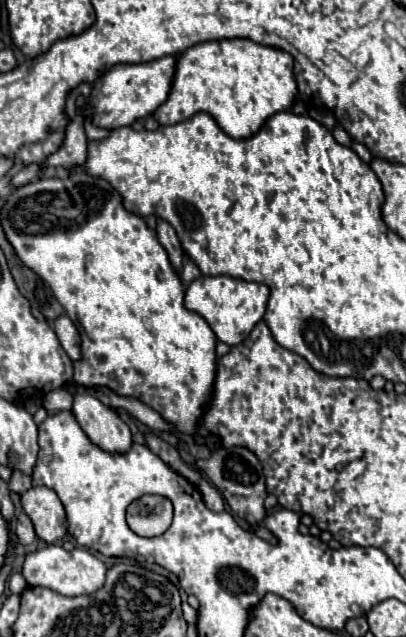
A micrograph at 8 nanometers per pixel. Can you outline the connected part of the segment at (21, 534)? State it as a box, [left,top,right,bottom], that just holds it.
[16,512,36,544]

